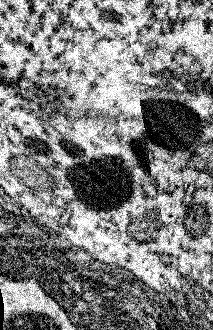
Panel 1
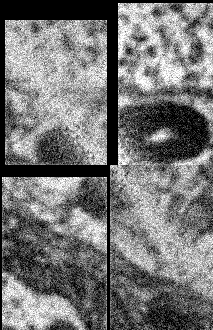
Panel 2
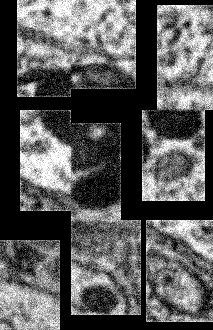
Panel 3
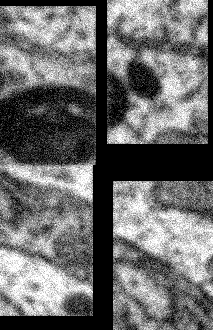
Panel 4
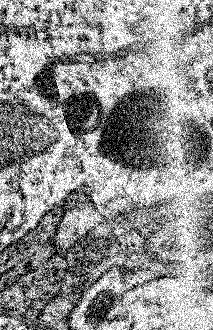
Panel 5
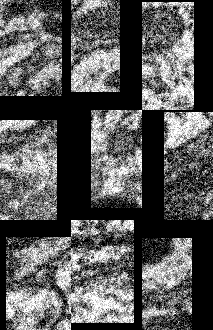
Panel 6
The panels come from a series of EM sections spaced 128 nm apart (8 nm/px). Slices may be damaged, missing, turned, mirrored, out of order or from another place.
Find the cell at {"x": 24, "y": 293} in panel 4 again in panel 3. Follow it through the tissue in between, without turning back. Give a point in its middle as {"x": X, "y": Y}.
{"x": 40, "y": 319}

